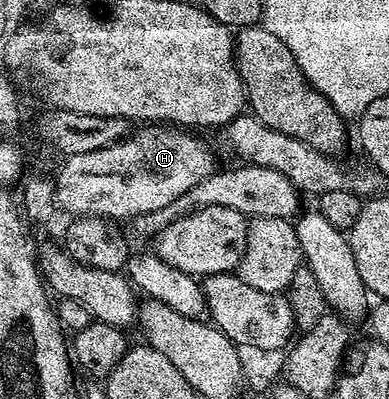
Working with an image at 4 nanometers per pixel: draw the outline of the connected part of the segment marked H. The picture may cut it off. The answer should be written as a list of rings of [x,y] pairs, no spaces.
[[[141,126],[132,134],[117,140],[111,146],[101,150],[91,150],[87,154],[75,154],[64,161],[61,173],[55,176],[55,200],[67,211],[78,216],[104,216],[114,222],[124,221],[124,216],[136,218],[163,210],[163,206],[171,206],[175,198],[187,194],[203,178],[207,178],[215,170],[213,152],[189,130],[178,130],[173,126]]]

